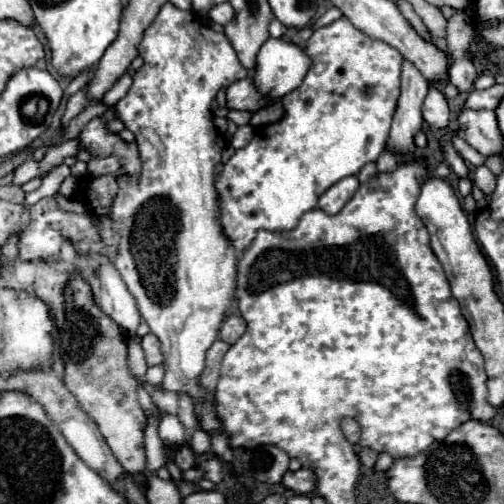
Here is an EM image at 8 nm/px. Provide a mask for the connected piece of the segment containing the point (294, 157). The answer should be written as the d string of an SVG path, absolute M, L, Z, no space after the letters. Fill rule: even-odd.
M341 17L315 29L307 41L305 53L311 57L311 69L303 83L283 97L283 119L267 125L263 135L255 135L247 147L237 149L217 177L215 187L221 197L223 229L237 251L247 249L259 229L293 229L301 215L317 205L321 193L339 179L357 175L365 163L375 161L385 149L391 117L400 94L403 57L398 50L381 39L363 35L363 31L353 27L347 17Z

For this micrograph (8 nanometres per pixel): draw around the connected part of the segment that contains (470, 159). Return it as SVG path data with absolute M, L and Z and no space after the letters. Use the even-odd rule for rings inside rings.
M455 137L455 143L453 143L453 147L457 149L457 153L459 153L459 155L461 155L461 157L463 157L467 163L471 163L471 165L475 165L475 167L479 167L479 165L485 165L485 163L483 163L483 159L485 159L485 157L483 157L483 155L479 155L475 149L467 147L467 145L465 145L461 139L457 139L457 137Z

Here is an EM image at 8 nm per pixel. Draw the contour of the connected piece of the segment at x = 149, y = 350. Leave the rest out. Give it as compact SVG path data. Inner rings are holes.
M147 333L141 339L141 345L143 345L145 357L147 357L147 365L159 365L159 363L163 363L163 351L161 351L159 339L155 339L155 335Z

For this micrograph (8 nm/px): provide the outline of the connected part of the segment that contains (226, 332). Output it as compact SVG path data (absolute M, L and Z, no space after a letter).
M229 315L223 325L221 325L221 331L219 331L219 339L225 341L225 343L235 343L245 331L245 321L241 315Z

